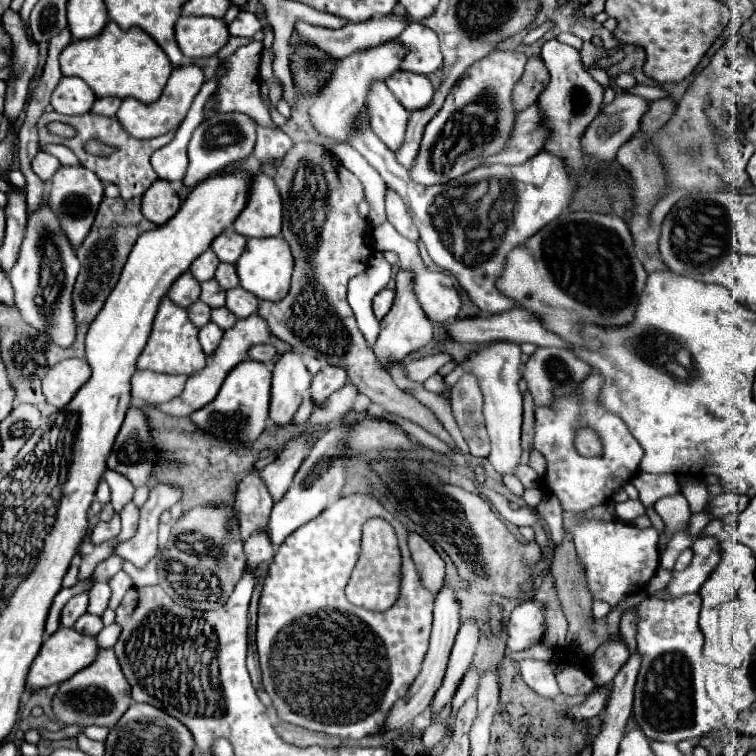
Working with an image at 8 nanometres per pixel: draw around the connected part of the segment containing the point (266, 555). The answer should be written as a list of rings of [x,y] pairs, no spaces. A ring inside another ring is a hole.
[[[257,530],[245,540],[245,554],[247,554],[249,566],[257,566],[259,570],[267,570],[267,566],[273,558],[273,544],[267,536],[267,530]]]

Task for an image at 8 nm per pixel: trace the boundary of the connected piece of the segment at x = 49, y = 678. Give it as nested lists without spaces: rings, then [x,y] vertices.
[[[77,594],[65,604],[65,608],[61,612],[61,626],[63,628],[59,628],[55,634],[51,634],[43,642],[37,658],[31,664],[31,670],[29,670],[29,676],[27,676],[27,686],[25,686],[27,690],[41,690],[41,688],[47,688],[47,686],[53,686],[53,684],[61,684],[61,682],[69,680],[75,672],[83,670],[85,666],[89,666],[95,660],[97,650],[99,650],[95,638],[83,636],[83,634],[73,630],[75,620],[79,616],[83,616],[85,610],[87,610],[87,594]]]

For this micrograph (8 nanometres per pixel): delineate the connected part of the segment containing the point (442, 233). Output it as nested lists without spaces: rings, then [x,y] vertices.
[[[371,128],[359,130],[361,132],[351,140],[351,146],[381,174],[385,184],[403,198],[431,260],[459,280],[459,286],[481,310],[481,316],[513,310],[517,302],[497,288],[505,258],[511,250],[523,246],[531,236],[565,212],[577,182],[567,166],[557,156],[541,152],[521,166],[481,166],[447,184],[423,186],[411,180],[409,170],[395,160],[393,152],[383,148],[383,142]]]

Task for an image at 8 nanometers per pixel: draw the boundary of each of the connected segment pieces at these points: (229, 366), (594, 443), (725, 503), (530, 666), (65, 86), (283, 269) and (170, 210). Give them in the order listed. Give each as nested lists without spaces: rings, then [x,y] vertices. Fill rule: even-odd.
[[[255,314],[255,316],[249,316],[245,320],[237,320],[237,324],[233,328],[225,330],[219,348],[215,350],[213,356],[207,358],[207,366],[203,368],[203,372],[197,372],[195,376],[191,376],[185,384],[183,394],[177,396],[175,400],[169,400],[167,404],[161,404],[159,410],[165,412],[167,416],[189,416],[195,410],[203,408],[205,404],[209,404],[215,398],[215,394],[219,392],[219,388],[221,388],[225,376],[229,374],[229,370],[233,370],[239,362],[243,362],[247,358],[247,348],[253,346],[253,344],[267,344],[269,338],[271,338],[271,332],[267,328],[267,322],[261,316]]]
[[[579,432],[577,450],[581,456],[597,456],[601,452],[599,438],[593,432]]]
[[[723,492],[719,496],[713,496],[705,510],[711,514],[711,518],[725,518],[729,514],[743,512],[743,508],[747,508],[747,504],[749,504],[749,496]]]
[[[523,660],[521,662],[521,676],[543,698],[555,698],[561,694],[551,668],[547,668],[547,662]]]
[[[63,76],[51,94],[51,106],[55,112],[65,116],[81,116],[91,110],[95,94],[81,78]]]
[[[281,236],[275,238],[249,238],[245,252],[235,264],[239,284],[247,292],[255,294],[261,300],[281,300],[289,292],[289,280],[293,272],[293,260],[291,250],[287,248],[287,242]]]
[[[155,180],[143,194],[143,216],[155,224],[165,224],[179,210],[181,200],[177,190],[167,180]]]

